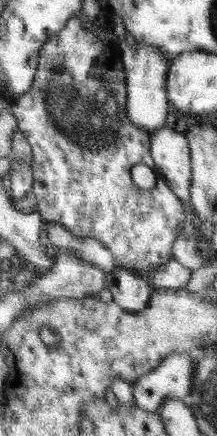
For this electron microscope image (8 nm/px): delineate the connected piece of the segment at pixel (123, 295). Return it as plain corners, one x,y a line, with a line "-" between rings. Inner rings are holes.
114,268
106,274
106,281
106,287
113,295
113,302
122,306
122,309
125,309
127,312
142,311
148,305
153,285
136,276
133,270
128,268

